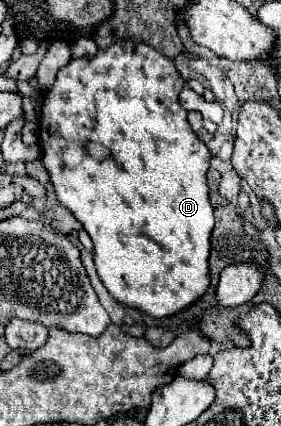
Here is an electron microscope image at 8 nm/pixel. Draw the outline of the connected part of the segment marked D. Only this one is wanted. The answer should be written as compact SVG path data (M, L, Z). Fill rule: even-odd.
M123 39L107 49L99 49L95 57L79 57L71 59L55 77L53 89L45 91L43 105L41 105L41 117L39 117L39 147L41 147L41 163L49 173L49 181L55 189L57 201L73 213L73 217L83 225L83 229L89 233L93 245L95 245L95 267L103 281L103 285L109 289L109 293L123 305L141 309L153 317L167 317L173 315L185 307L189 307L193 301L197 301L209 287L209 237L213 229L213 207L209 203L209 185L207 185L207 171L209 171L209 149L207 145L195 135L187 121L187 111L181 109L177 101L177 93L181 93L185 85L185 79L177 71L171 59L157 53L155 49L149 49L149 45L141 45L141 41ZM69 123L73 123L73 131L67 135ZM67 139L75 139L79 143L101 143L105 145L107 157L103 161L95 161L93 157L85 157L87 161L81 161L77 167L67 167L61 159L61 153L67 145Z

